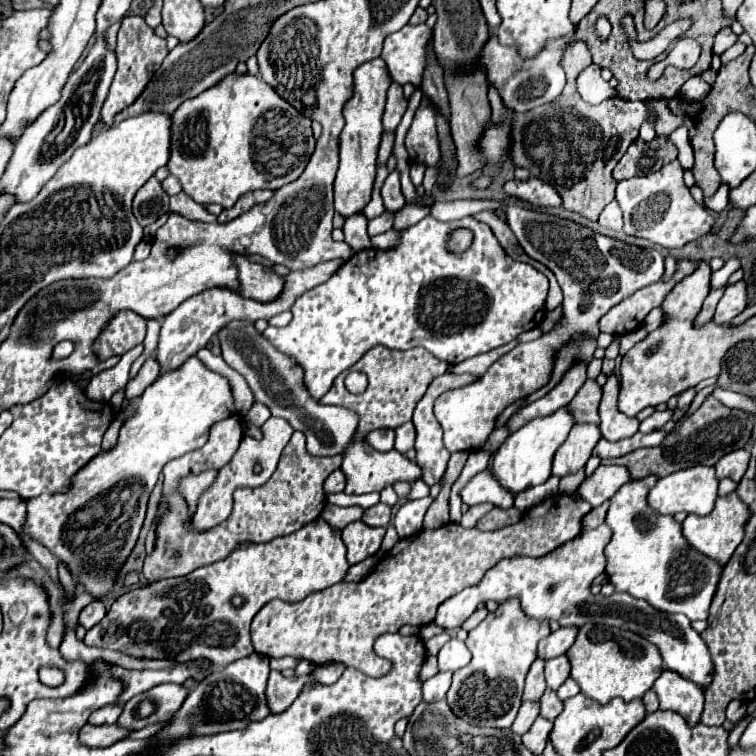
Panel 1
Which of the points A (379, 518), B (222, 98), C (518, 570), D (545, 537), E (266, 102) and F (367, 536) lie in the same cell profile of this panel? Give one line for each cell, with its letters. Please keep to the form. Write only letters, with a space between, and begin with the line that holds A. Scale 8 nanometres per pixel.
A
B E
C
D
F

